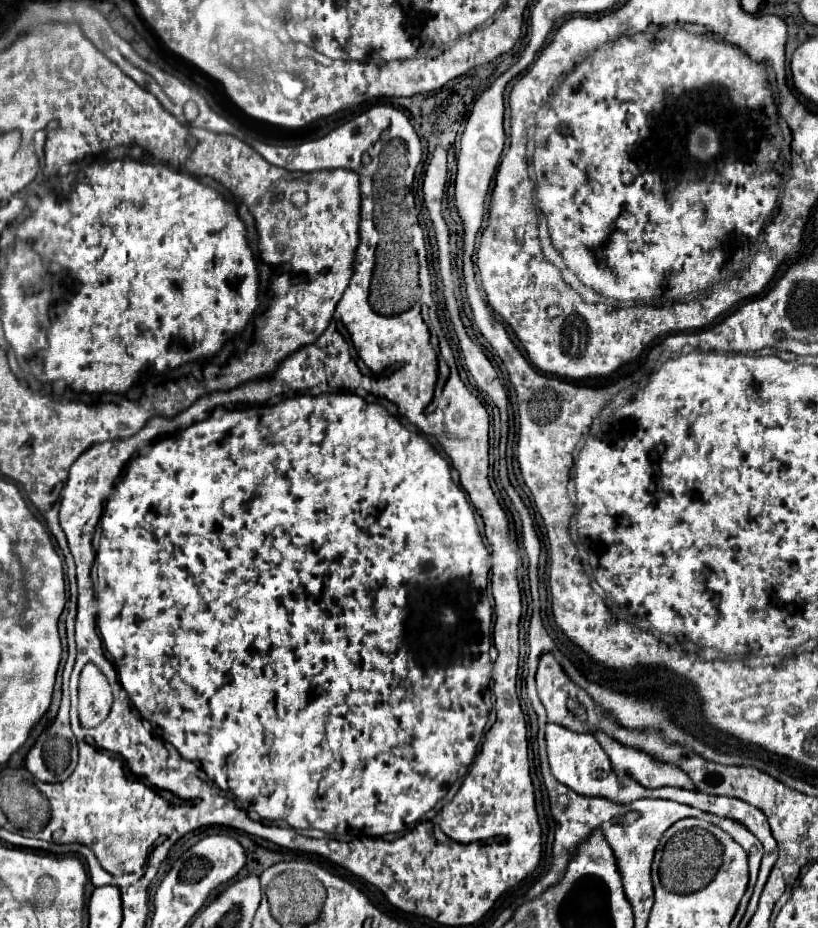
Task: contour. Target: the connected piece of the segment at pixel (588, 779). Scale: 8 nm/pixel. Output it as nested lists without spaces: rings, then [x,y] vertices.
[[[547,724],[547,754],[553,776],[583,796],[599,796],[599,778],[615,778],[611,770],[609,756],[603,752],[599,742],[591,734],[575,734],[573,730],[563,730],[563,726]]]

